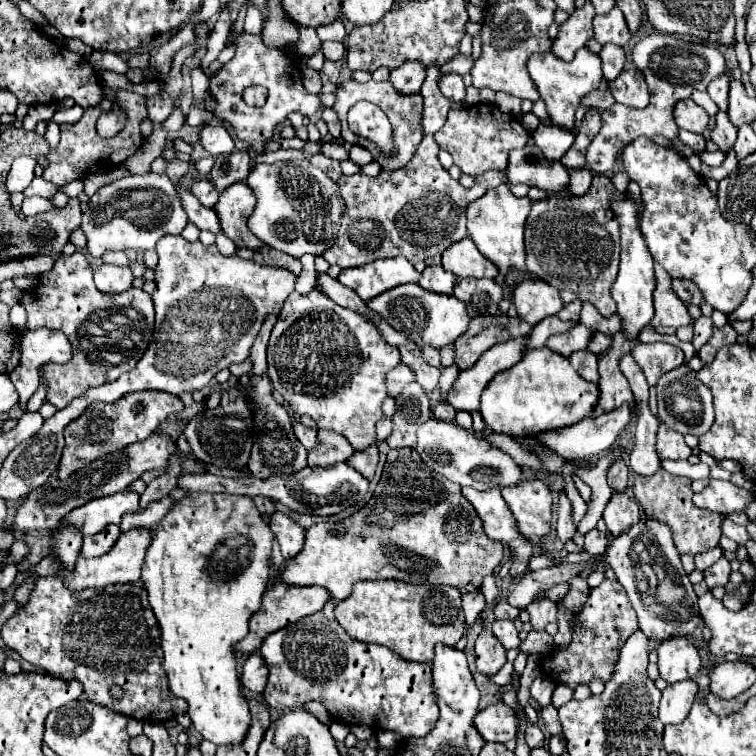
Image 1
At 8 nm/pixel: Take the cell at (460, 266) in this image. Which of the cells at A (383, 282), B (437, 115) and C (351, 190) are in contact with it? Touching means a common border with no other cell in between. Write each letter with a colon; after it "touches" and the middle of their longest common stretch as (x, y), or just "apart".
A: apart
B: apart
C: touches (453, 243)

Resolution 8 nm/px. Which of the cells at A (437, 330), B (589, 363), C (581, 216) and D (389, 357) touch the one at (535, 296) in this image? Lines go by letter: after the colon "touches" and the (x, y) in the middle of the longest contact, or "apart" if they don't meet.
A: apart
B: apart
C: touches (549, 284)
D: apart

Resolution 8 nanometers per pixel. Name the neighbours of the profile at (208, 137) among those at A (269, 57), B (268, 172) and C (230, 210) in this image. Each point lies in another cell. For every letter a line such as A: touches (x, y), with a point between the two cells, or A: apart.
A: touches (226, 126)
B: apart
C: apart

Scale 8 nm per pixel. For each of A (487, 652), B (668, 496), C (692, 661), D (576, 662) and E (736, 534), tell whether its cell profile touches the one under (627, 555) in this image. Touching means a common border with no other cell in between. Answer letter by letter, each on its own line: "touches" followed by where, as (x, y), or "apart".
A: apart
B: touches (668, 527)
C: touches (673, 636)
D: touches (630, 602)
E: apart

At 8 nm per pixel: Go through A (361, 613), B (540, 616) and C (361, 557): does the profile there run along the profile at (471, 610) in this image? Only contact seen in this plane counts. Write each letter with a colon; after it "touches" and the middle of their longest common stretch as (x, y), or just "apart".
A: touches (463, 614)
B: apart
C: touches (471, 592)

